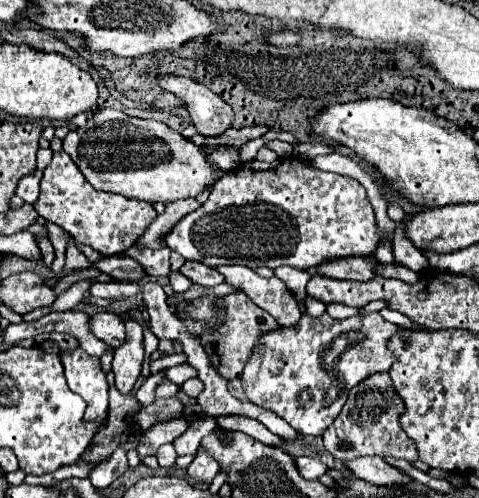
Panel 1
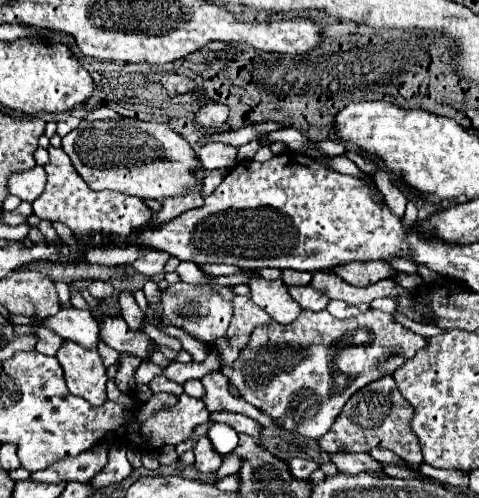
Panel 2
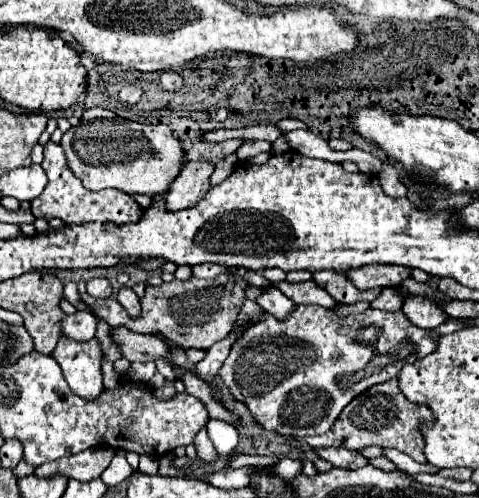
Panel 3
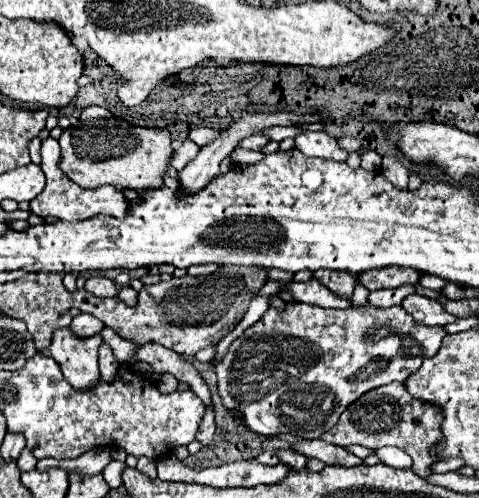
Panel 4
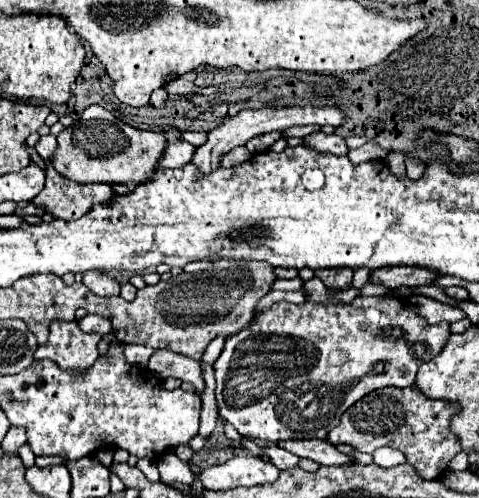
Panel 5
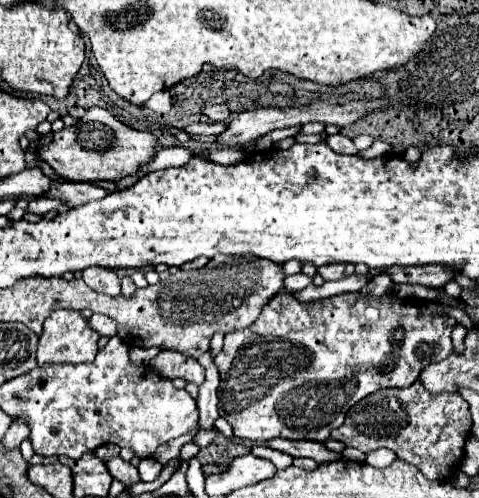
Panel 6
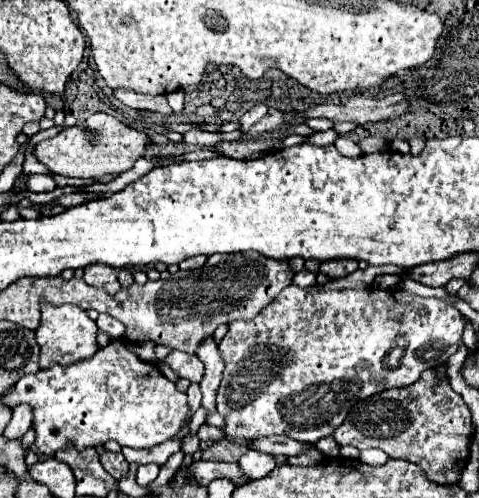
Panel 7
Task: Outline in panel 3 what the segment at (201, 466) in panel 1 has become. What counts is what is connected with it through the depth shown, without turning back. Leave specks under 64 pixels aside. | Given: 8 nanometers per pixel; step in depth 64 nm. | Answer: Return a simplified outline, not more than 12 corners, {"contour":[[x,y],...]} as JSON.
{"contour":[[206,428],[196,434],[198,458],[206,464],[218,458]]}

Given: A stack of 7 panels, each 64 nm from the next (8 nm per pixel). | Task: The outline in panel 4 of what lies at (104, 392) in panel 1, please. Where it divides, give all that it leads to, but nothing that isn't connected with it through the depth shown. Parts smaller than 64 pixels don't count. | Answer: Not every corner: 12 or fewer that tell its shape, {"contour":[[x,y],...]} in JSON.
{"contour":[[70,328],[54,332],[54,358],[68,384],[92,390],[98,380],[100,334],[86,340]]}

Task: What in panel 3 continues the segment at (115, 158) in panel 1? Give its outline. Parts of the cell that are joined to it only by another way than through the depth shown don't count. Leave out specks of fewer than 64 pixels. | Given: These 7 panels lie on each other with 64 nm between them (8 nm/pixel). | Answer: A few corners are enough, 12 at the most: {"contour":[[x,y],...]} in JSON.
{"contour":[[86,110],[62,140],[88,190],[162,196],[186,164],[164,124]]}

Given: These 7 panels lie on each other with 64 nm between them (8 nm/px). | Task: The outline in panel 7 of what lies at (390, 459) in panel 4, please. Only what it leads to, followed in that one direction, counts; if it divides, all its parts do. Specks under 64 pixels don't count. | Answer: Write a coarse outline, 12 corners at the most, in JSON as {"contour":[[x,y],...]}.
{"contour":[[382,450],[360,452],[360,462],[382,466],[390,460]]}

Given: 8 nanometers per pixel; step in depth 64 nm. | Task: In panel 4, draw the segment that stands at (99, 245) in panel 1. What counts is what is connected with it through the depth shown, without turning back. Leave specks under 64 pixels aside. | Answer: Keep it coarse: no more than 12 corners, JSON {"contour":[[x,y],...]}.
{"contour":[[58,140],[42,142],[46,188],[30,202],[40,218],[124,218],[120,190],[84,190],[60,170]]}

